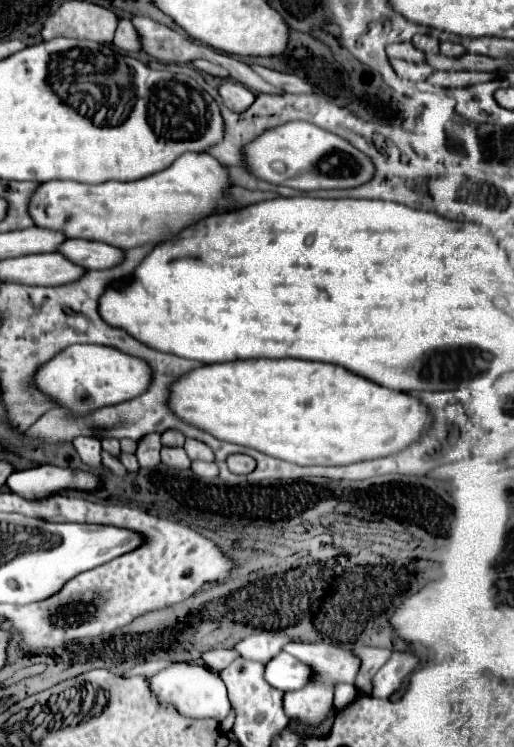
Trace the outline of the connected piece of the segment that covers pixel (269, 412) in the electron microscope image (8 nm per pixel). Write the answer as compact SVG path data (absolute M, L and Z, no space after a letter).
M248 359L214 363L188 371L170 385L170 411L220 441L252 447L264 455L296 465L348 465L406 449L430 425L428 409L400 391L376 387L342 367L298 359Z

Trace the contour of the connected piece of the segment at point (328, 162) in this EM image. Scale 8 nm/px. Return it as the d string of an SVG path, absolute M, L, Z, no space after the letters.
M290 121L266 129L244 145L244 167L256 179L272 185L284 185L298 191L316 189L348 189L366 183L374 175L374 165L362 151L352 147L338 135L332 135L308 121Z

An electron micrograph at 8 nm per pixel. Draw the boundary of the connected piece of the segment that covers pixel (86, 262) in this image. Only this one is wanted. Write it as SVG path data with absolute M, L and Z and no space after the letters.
M66 239L58 247L58 253L84 269L110 267L110 263L118 263L118 259L122 257L122 249L86 239Z

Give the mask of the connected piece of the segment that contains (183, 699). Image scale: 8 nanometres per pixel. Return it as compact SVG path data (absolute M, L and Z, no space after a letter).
M174 663L174 665L150 675L148 687L150 687L150 693L154 695L156 703L172 705L180 715L190 717L190 719L218 719L218 723L220 723L232 711L232 705L226 697L226 687L224 687L222 679L218 679L218 673L208 671L206 667L196 665L196 663Z

